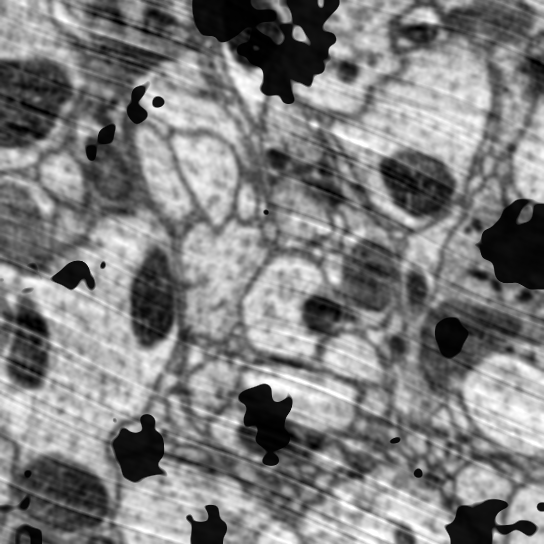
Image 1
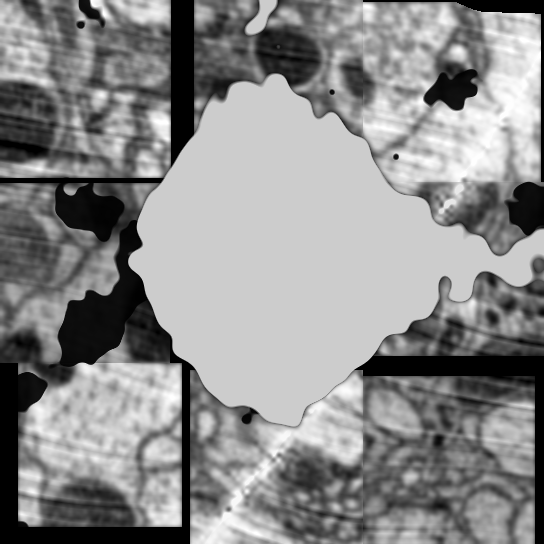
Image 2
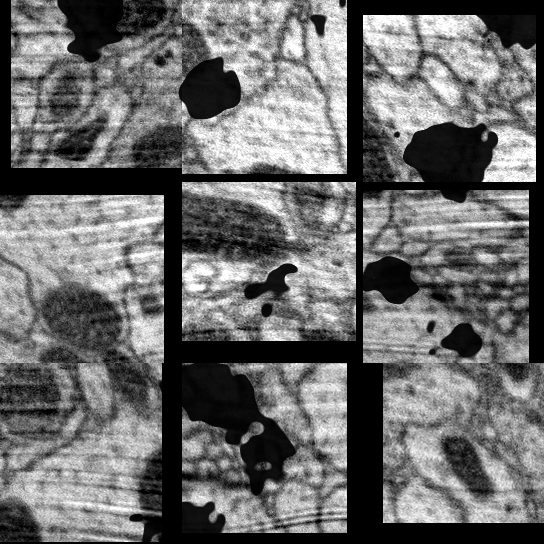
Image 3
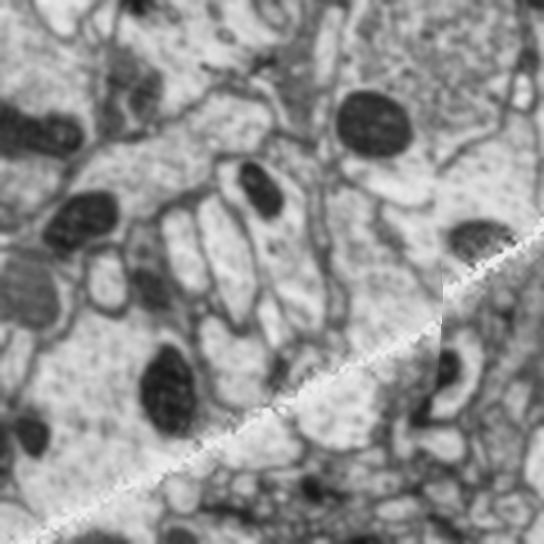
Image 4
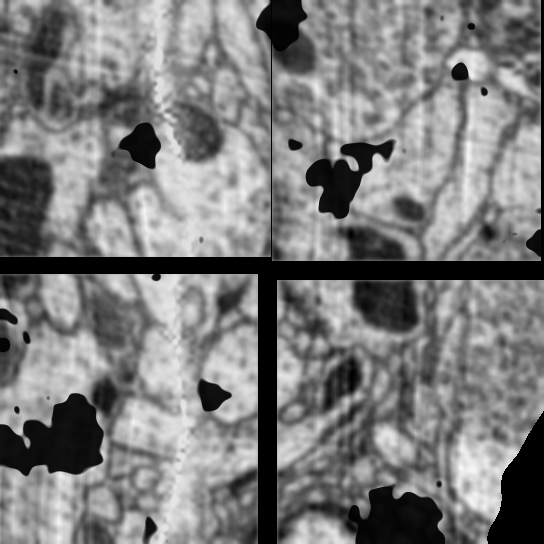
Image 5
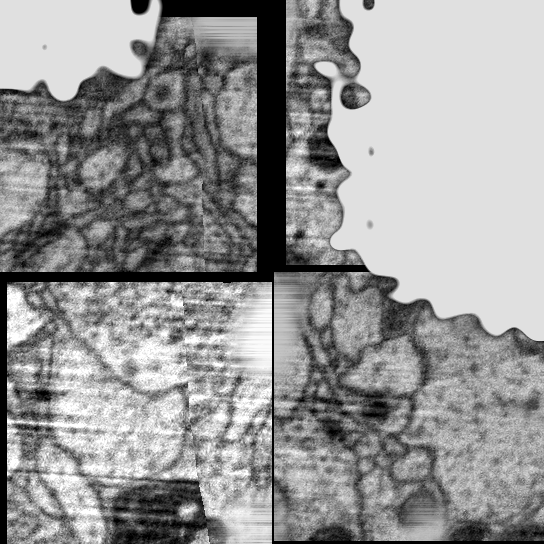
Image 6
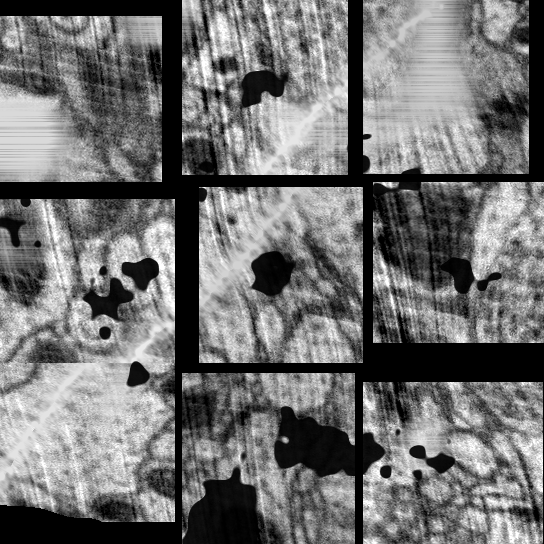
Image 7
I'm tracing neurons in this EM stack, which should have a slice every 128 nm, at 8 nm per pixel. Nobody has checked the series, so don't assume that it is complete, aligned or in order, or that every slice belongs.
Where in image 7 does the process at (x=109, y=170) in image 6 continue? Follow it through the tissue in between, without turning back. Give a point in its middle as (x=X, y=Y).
(x=466, y=450)

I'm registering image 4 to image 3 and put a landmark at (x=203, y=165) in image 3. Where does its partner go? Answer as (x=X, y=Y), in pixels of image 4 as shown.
(x=397, y=252)

